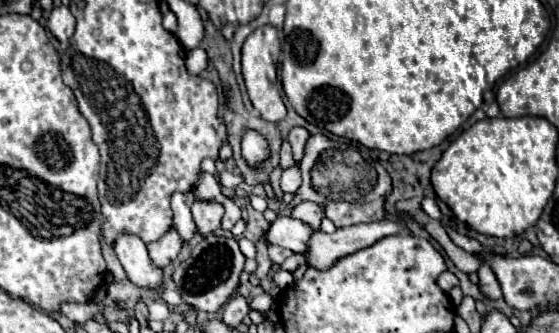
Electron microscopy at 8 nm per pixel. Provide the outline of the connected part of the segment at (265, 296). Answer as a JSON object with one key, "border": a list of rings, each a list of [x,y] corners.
{"border":[[[264,292],[263,294],[253,298],[249,307],[250,309],[258,310],[261,313],[264,313],[269,310],[270,302],[272,302],[272,304],[275,302],[273,297],[269,293]]]}

